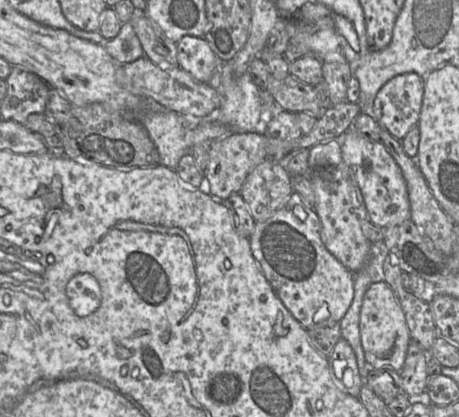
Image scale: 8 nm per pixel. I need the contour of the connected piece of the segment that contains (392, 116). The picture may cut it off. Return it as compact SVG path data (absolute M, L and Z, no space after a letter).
M404 73L390 79L378 91L373 116L392 136L402 140L419 121L424 94L424 77Z

